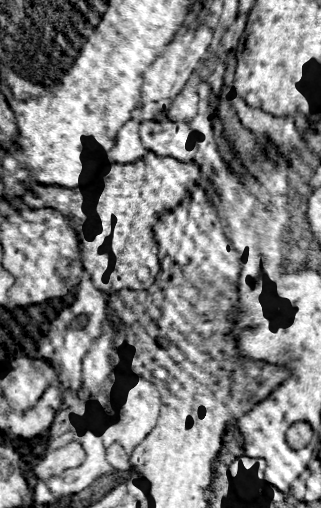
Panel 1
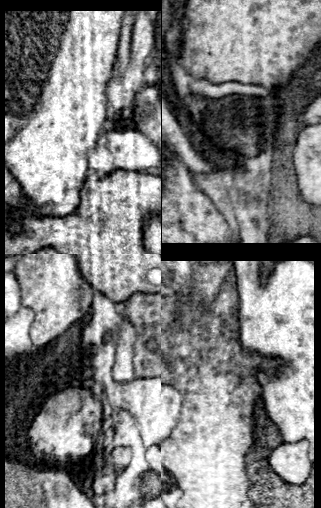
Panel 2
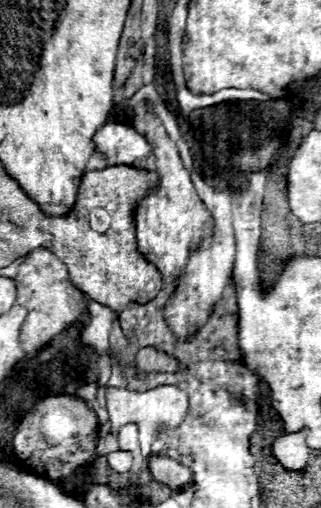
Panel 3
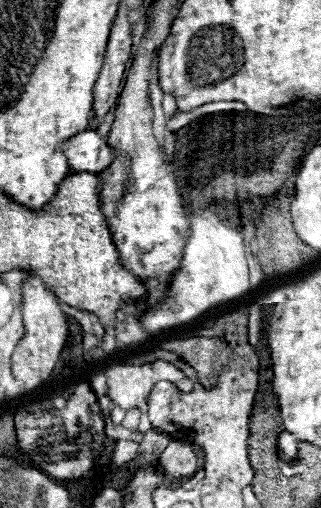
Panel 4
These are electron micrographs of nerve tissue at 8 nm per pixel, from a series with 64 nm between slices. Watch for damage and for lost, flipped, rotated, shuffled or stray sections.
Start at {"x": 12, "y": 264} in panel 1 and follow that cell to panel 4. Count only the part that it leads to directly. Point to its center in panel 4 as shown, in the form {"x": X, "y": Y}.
{"x": 45, "y": 321}

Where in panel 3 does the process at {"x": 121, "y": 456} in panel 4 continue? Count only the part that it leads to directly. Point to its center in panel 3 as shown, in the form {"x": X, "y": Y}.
{"x": 120, "y": 462}

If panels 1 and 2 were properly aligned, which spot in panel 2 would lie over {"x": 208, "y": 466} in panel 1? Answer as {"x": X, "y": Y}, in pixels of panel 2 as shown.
{"x": 243, "y": 465}

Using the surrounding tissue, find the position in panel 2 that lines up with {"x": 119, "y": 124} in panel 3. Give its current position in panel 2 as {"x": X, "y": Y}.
{"x": 117, "y": 130}

